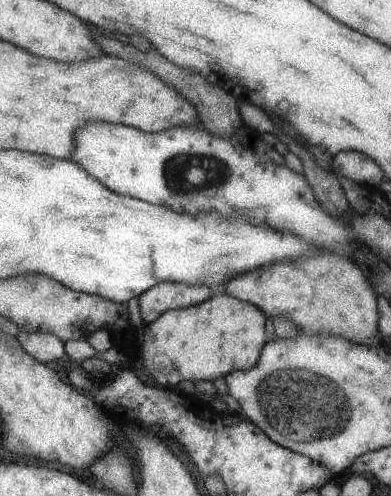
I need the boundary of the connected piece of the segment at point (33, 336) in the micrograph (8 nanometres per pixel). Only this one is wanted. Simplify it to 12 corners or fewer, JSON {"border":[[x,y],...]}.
{"border":[[22,332],[16,339],[40,363],[61,357],[64,343],[52,333]]}

